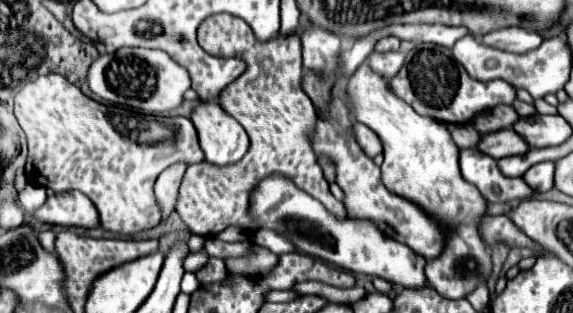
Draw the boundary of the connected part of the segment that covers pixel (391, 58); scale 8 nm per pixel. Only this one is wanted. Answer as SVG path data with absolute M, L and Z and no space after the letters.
M390 51L390 53L372 53L368 57L368 65L382 77L390 79L398 75L398 71L404 67L404 55L400 51Z

